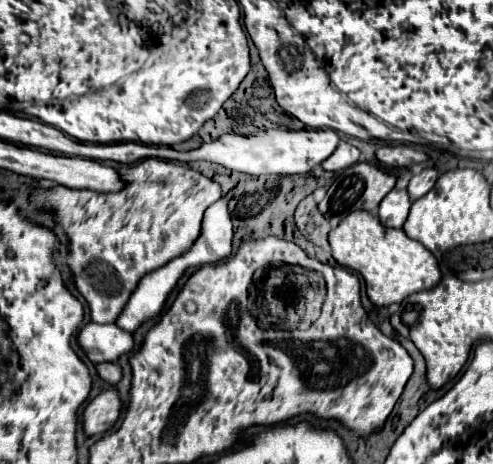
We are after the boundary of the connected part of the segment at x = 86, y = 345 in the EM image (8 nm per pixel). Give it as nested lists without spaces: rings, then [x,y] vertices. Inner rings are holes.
[[[88,322],[80,330],[78,344],[92,364],[114,362],[116,358],[134,348],[130,332],[124,332],[116,324],[94,324],[94,322]]]

